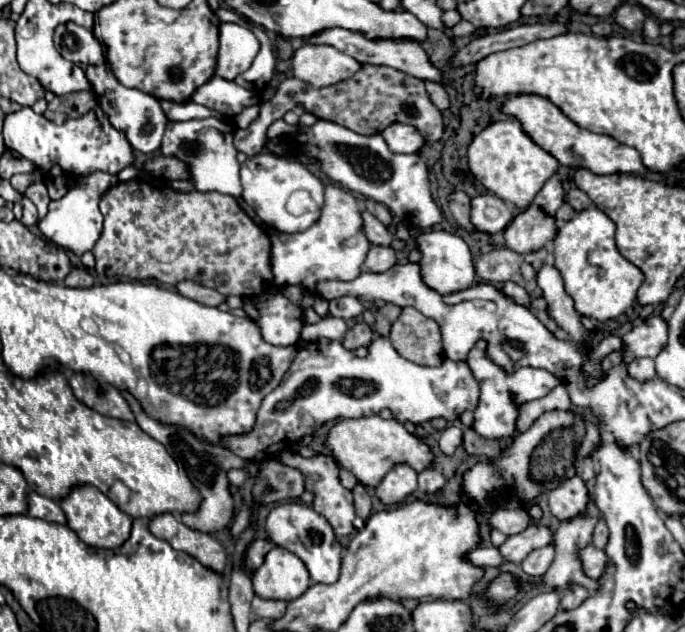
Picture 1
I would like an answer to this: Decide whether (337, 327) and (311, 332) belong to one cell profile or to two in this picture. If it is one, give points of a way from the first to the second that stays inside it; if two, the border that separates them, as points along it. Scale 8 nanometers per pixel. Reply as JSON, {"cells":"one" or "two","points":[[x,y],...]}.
{"cells":"one","points":[[324,328]]}

